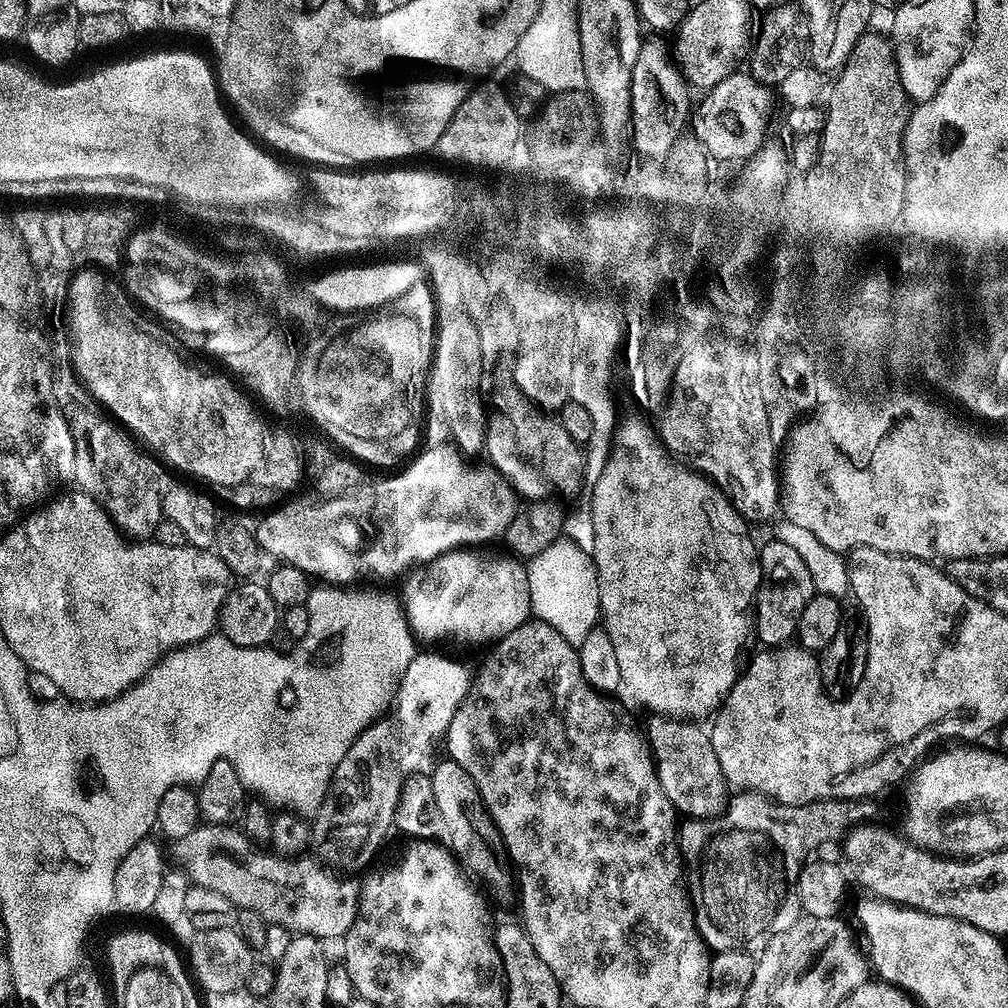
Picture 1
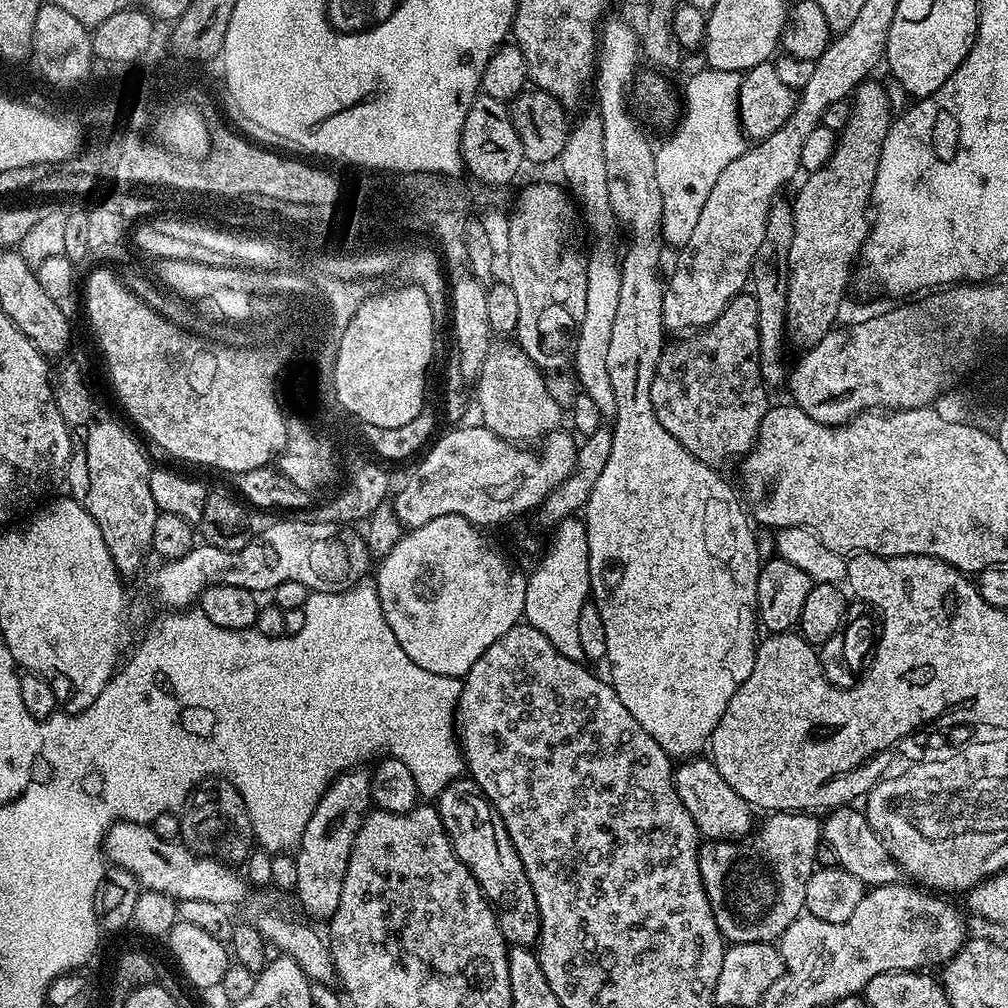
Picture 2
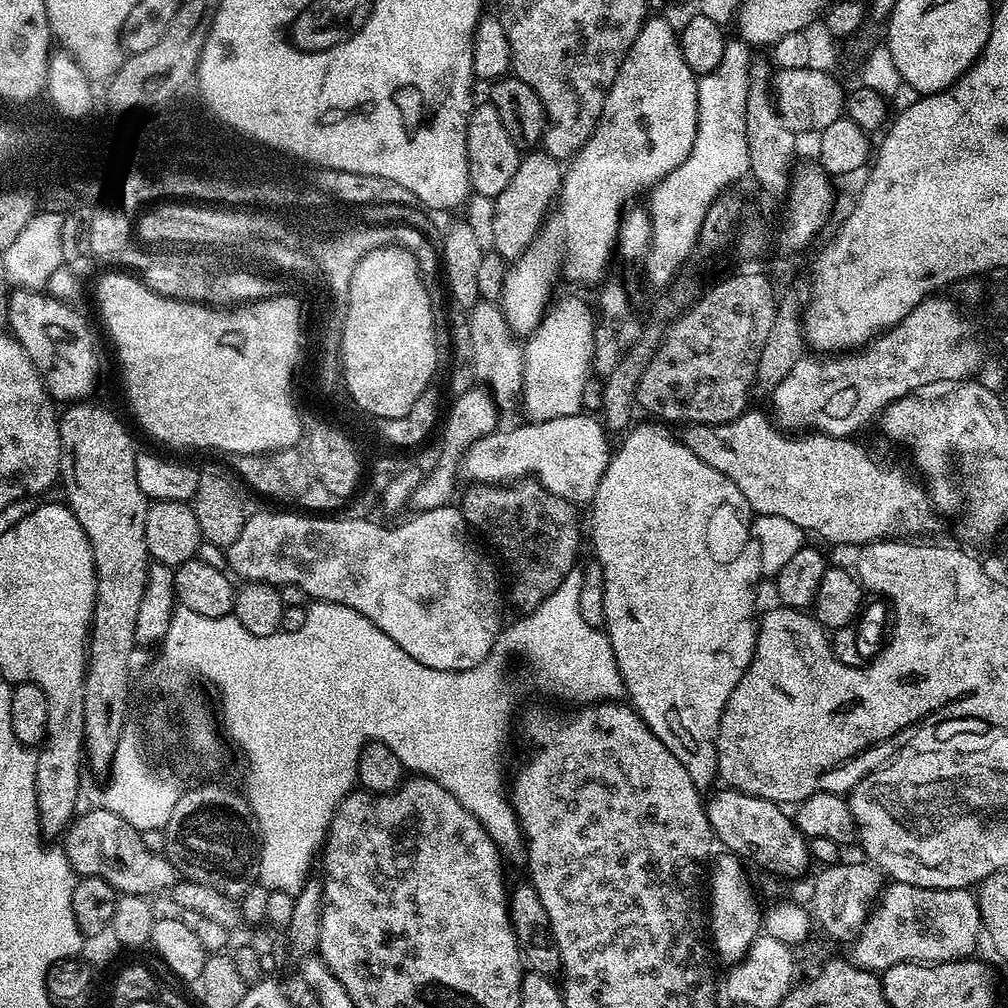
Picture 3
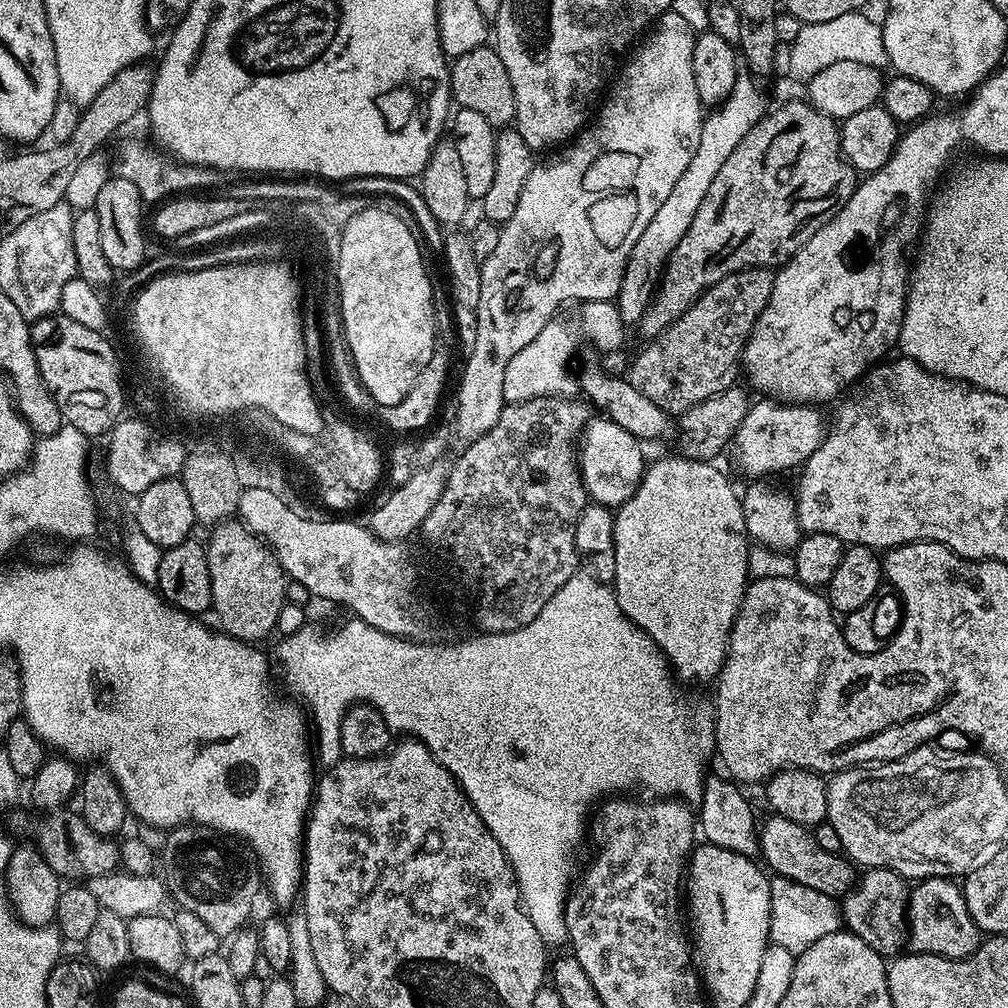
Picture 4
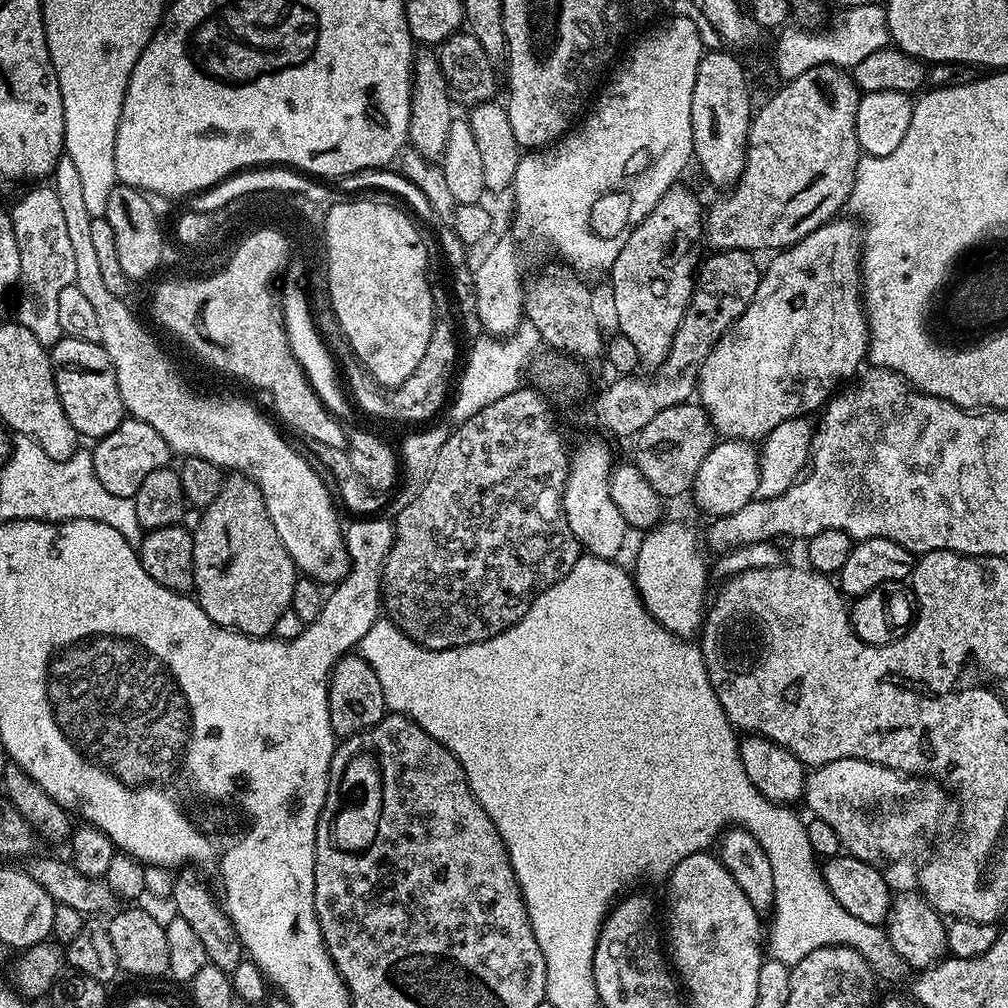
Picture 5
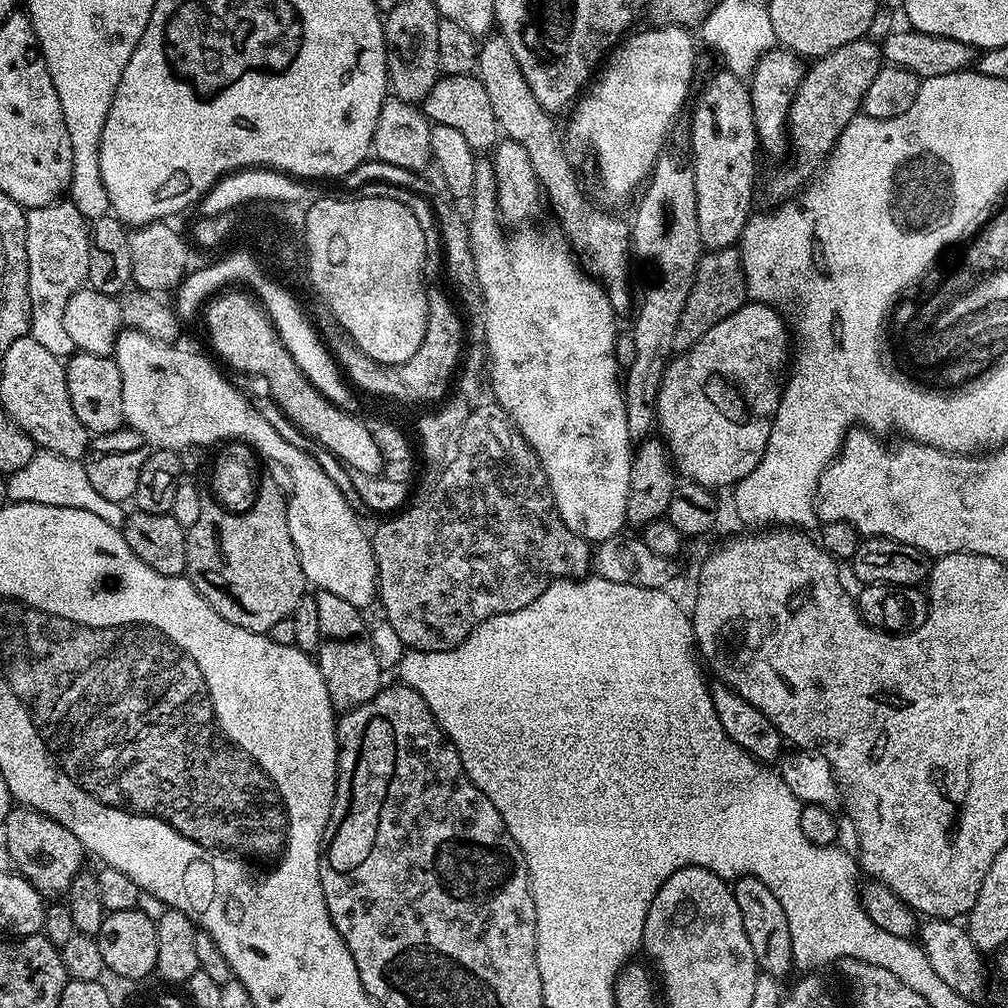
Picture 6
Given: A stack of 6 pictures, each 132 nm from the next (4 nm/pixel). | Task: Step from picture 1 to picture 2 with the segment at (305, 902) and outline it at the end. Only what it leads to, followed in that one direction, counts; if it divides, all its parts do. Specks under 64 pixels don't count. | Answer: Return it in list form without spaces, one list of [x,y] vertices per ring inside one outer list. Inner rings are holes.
[[[129,820],[113,824],[104,835],[102,851],[109,865],[125,868],[134,874],[141,889],[161,892],[177,902],[199,898],[233,906],[242,903],[250,891],[248,880],[235,867],[223,864],[212,856],[199,855],[191,848],[185,848],[183,843],[158,838],[158,834],[154,834],[147,824],[135,824]]]

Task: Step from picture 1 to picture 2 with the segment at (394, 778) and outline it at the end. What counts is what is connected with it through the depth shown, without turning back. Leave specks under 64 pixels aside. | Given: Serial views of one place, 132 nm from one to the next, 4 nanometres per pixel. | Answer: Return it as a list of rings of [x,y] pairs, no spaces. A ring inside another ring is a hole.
[[[364,766],[341,772],[322,794],[294,852],[298,870],[294,896],[300,899],[300,908],[306,915],[327,922],[338,910],[354,838],[372,807],[372,777]]]

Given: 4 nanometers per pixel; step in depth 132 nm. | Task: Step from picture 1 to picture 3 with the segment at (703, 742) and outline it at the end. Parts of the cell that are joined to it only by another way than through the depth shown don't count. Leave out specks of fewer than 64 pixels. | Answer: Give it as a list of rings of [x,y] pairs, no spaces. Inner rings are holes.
[[[727,786],[721,789],[721,792],[713,791],[713,796],[707,797],[706,800],[706,811],[713,837],[719,843],[721,840],[731,855],[739,856],[749,865],[757,864],[776,876],[802,875],[808,864],[810,865],[808,840],[796,827],[795,819],[789,813],[787,816],[784,813],[787,811],[773,800],[747,796],[744,792]]]

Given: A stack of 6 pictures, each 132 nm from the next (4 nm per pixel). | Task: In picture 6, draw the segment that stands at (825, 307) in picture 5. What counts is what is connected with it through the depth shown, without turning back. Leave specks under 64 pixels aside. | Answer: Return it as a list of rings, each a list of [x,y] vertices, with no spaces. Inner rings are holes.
[[[759,302],[744,303],[738,310],[734,310],[734,314],[730,314],[730,318],[722,318],[722,322],[718,322],[718,326],[713,326],[712,329],[706,330],[706,334],[702,334],[702,338],[693,348],[685,348],[679,354],[673,355],[669,359],[668,368],[664,371],[664,377],[662,378],[660,393],[656,399],[656,422],[659,435],[668,445],[672,463],[677,473],[685,481],[700,484],[703,488],[709,490],[717,490],[716,488],[731,489],[742,478],[746,478],[746,474],[750,474],[750,470],[754,470],[754,466],[758,466],[758,462],[766,450],[766,442],[772,429],[772,418],[775,416],[776,408],[780,404],[782,377],[785,375],[786,365],[789,363],[789,360],[790,328],[786,323],[785,317],[772,305]]]

